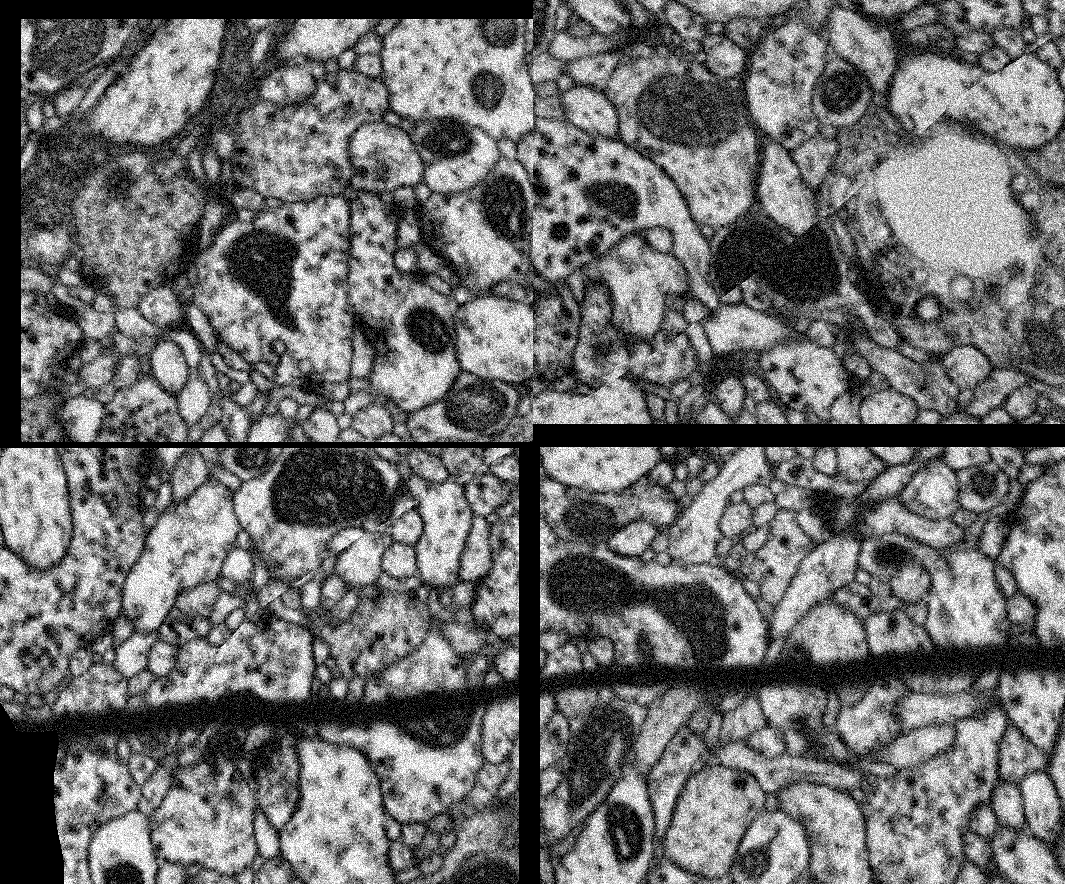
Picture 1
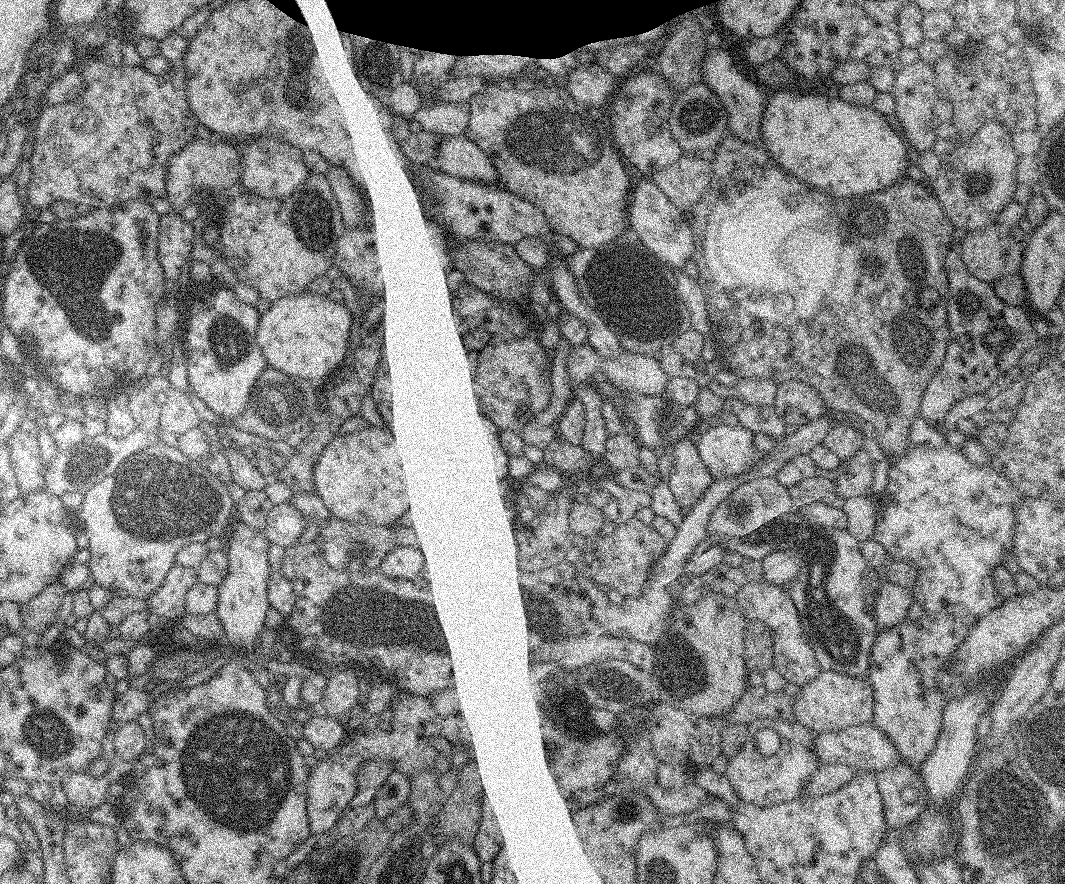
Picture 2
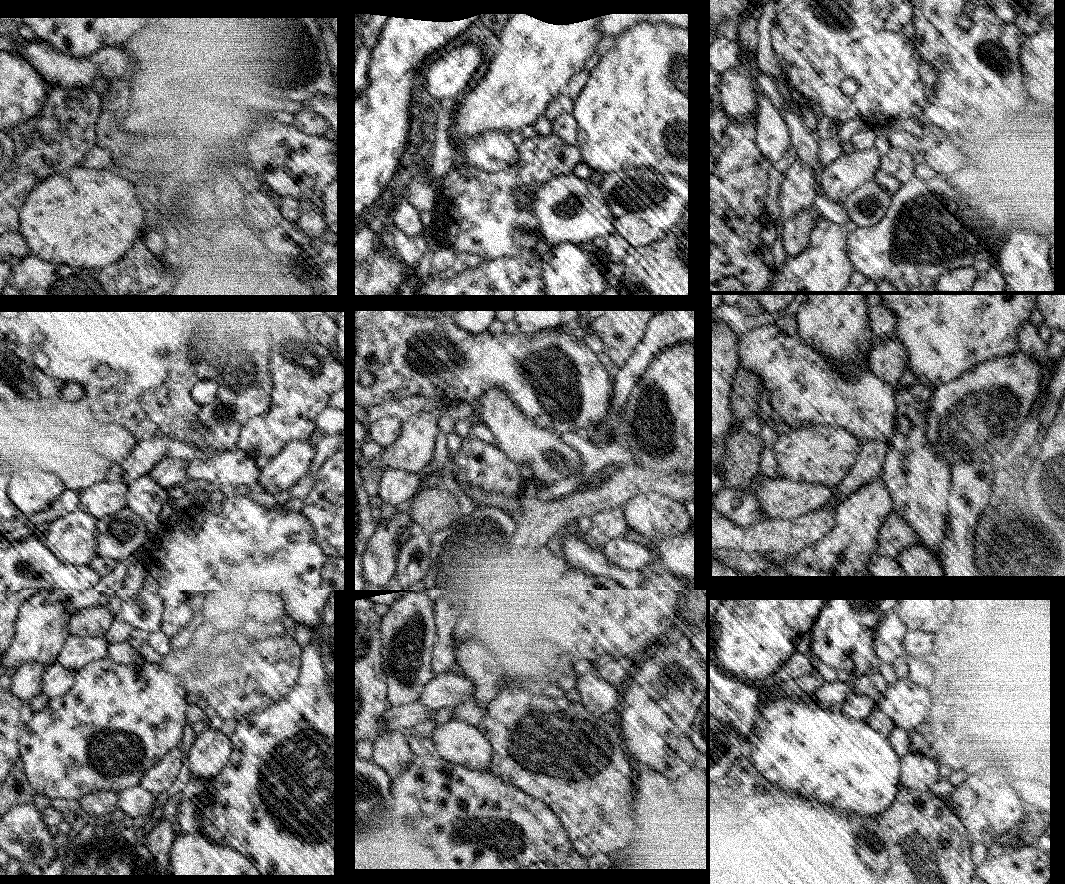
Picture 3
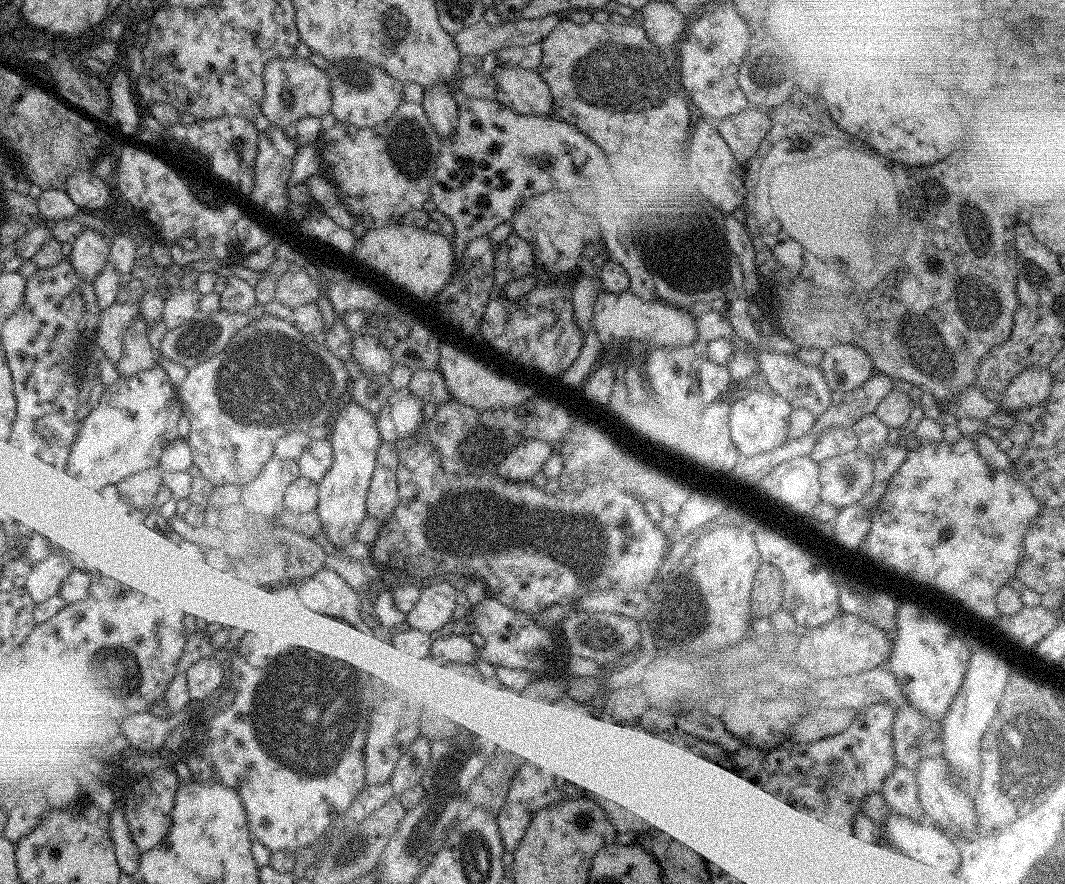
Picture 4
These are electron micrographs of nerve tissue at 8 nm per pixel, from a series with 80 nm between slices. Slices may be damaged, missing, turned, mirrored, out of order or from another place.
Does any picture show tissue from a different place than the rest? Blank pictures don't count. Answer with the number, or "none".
none

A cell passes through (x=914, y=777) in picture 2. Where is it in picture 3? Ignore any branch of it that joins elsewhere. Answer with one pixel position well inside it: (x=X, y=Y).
(x=896, y=534)

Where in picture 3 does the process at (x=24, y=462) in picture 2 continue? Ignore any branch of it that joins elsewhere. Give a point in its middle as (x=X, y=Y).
(x=797, y=230)

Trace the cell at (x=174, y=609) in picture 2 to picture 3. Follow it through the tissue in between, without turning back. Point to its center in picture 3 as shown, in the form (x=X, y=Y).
(x=226, y=609)

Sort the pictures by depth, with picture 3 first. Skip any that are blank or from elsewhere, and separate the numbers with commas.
3, 1, 4, 2

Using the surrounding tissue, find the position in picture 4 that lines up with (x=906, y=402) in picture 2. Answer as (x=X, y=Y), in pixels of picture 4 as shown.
(x=965, y=371)

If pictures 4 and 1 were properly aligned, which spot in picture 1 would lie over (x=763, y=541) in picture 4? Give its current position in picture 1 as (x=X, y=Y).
(x=870, y=637)

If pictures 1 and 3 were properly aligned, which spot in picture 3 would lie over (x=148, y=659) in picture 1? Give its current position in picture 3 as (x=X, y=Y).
(x=49, y=681)

